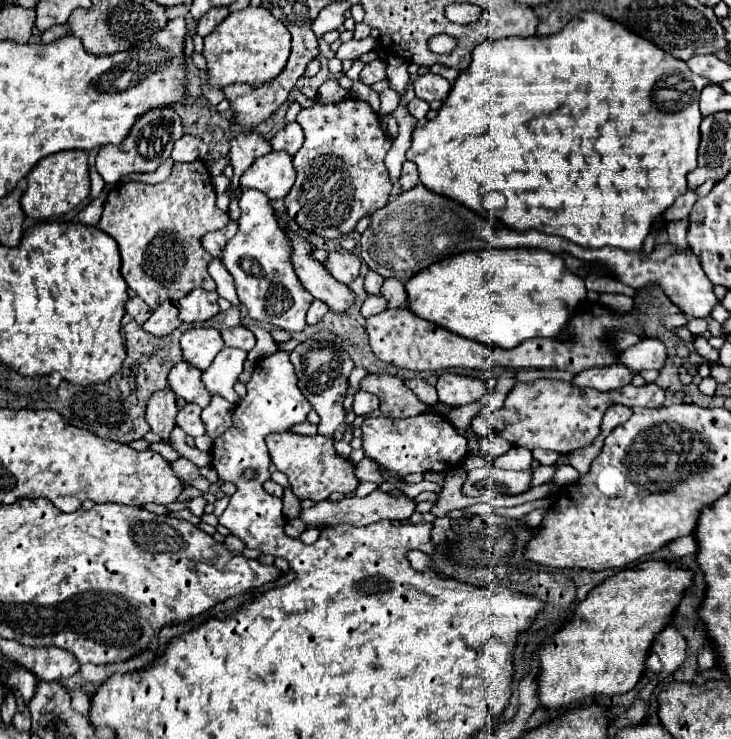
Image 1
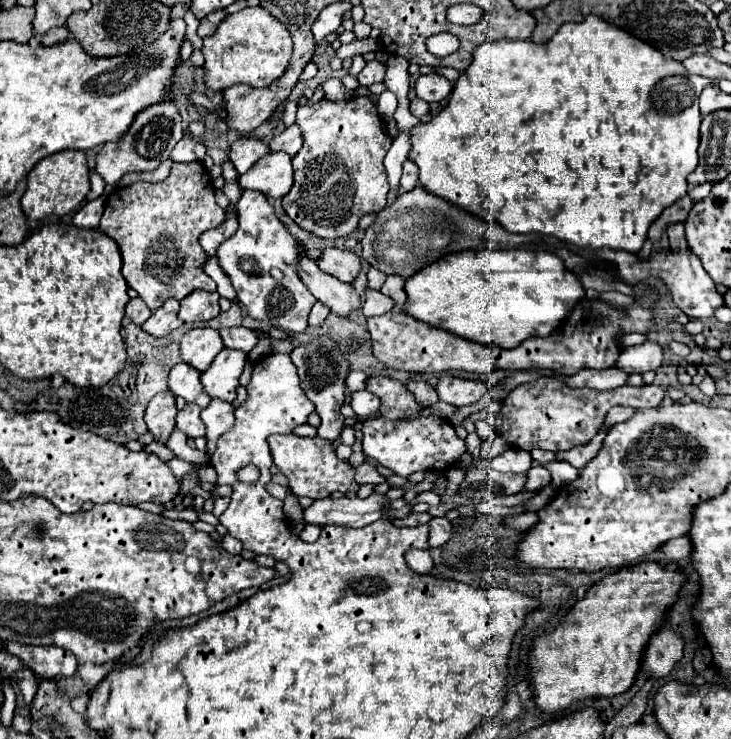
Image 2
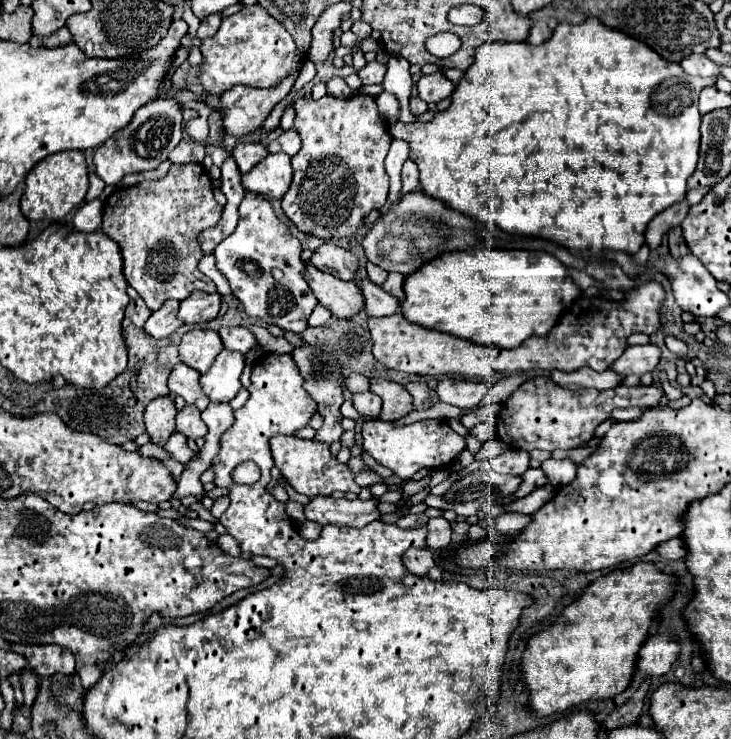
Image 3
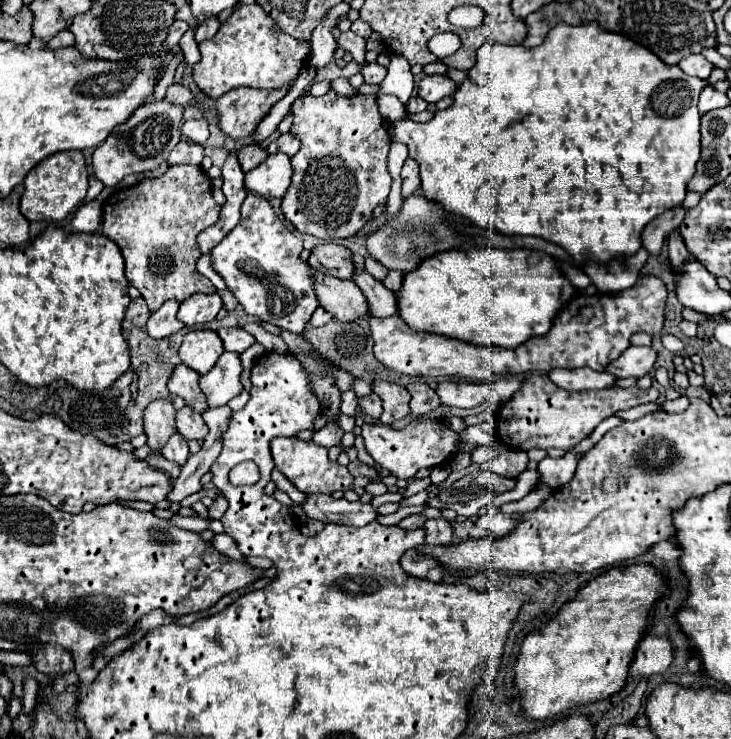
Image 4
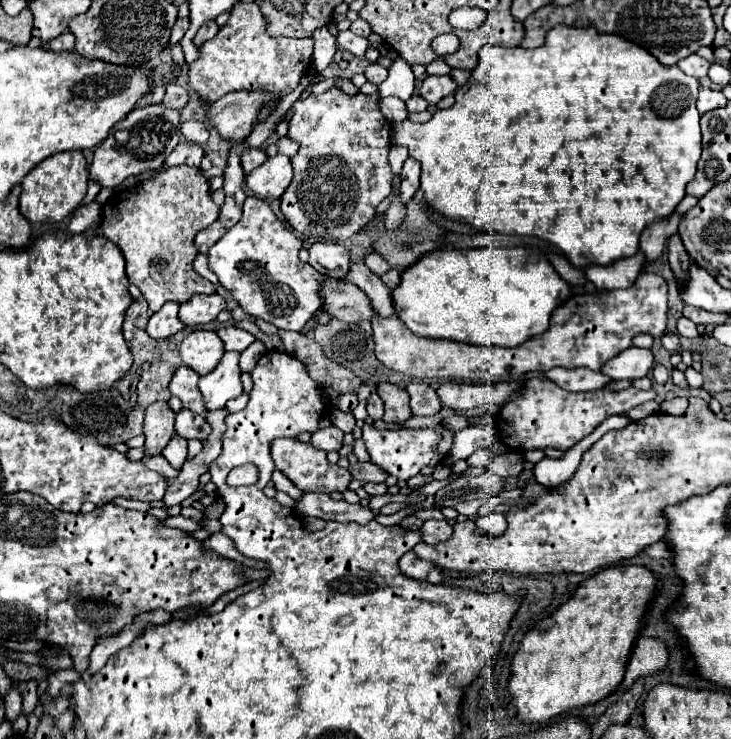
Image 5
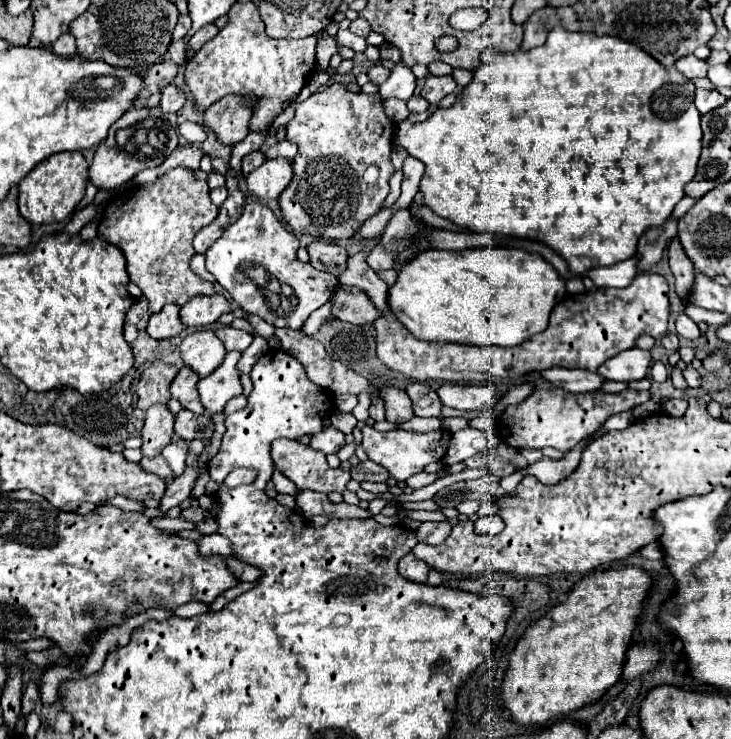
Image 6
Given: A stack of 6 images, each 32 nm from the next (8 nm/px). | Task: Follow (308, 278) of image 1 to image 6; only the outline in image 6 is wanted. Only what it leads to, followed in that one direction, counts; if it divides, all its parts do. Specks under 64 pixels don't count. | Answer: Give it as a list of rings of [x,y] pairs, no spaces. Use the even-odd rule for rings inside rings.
[[[338,284],[336,290],[330,294],[330,304],[332,304],[334,318],[356,326],[362,326],[364,322],[372,324],[374,318],[380,316],[378,310],[374,310],[374,304],[370,302],[370,298],[354,286]]]

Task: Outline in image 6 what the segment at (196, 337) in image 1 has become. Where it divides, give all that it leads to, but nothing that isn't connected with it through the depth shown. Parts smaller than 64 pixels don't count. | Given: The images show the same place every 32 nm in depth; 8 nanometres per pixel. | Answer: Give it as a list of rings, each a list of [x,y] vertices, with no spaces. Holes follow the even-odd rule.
[[[212,330],[190,332],[180,344],[180,356],[200,378],[214,372],[224,358],[226,350]]]

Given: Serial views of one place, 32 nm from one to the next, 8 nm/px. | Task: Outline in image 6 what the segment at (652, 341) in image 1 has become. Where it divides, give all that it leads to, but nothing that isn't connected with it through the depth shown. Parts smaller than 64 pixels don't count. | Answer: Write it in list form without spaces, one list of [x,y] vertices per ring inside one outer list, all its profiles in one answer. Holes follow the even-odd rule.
[[[630,348],[610,358],[610,362],[604,362],[598,368],[598,374],[614,382],[632,382],[632,380],[644,378],[648,374],[650,364],[652,364],[652,356],[648,350]]]

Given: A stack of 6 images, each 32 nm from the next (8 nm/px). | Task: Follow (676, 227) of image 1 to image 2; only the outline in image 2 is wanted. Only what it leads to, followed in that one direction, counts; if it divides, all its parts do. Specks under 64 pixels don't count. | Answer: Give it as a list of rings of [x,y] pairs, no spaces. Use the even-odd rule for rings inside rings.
[[[682,222],[670,224],[666,232],[668,232],[668,238],[670,238],[670,248],[672,250],[686,250],[688,248],[686,236],[684,236],[684,224]]]

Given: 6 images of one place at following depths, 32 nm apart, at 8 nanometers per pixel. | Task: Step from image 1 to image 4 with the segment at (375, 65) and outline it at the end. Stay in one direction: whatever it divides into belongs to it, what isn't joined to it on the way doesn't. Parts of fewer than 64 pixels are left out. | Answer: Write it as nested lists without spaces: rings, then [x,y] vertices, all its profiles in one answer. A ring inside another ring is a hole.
[[[370,62],[360,70],[360,74],[364,76],[366,84],[382,84],[382,80],[386,76],[386,68],[380,66],[378,62]]]

